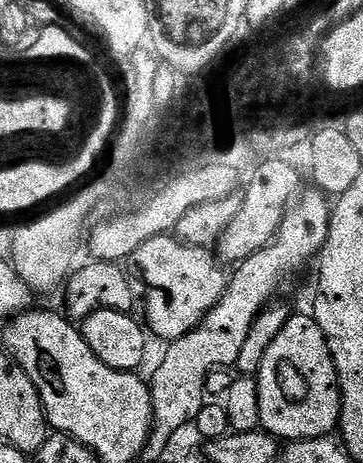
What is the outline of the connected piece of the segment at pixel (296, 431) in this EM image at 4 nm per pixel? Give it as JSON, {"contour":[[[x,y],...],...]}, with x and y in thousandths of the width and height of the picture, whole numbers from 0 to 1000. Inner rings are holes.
{"contour":[[[802,678],[730,760],[708,806],[719,873],[716,927],[771,955],[884,950],[934,920],[939,857],[923,784],[865,680]]]}

